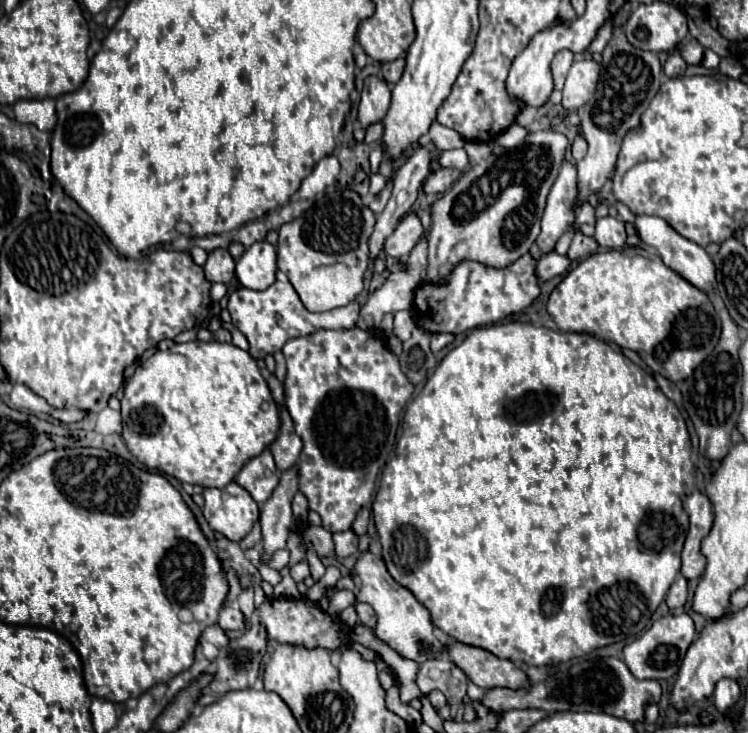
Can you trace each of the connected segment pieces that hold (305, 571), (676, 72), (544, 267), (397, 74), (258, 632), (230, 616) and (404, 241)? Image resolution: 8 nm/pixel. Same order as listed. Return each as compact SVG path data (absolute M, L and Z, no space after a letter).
M299 562L295 566L291 566L291 576L295 582L305 582L309 578L309 564L307 562Z
M679 50L671 52L669 58L667 58L667 62L663 64L663 70L665 70L665 76L667 76L667 78L683 76L683 74L685 74L685 68L687 68L687 64L685 64L685 60L681 58Z
M557 252L545 254L539 262L537 262L537 276L541 278L541 282L557 276L557 274L565 274L569 268L571 260L567 256L561 256Z
M401 56L401 58L397 58L397 60L393 60L393 62L385 62L383 64L383 68L381 68L381 74L383 74L383 78L387 80L387 82L397 82L399 78L401 78L401 74L403 74L403 66L405 66L405 58Z
M253 624L243 636L221 648L215 668L215 680L211 688L243 690L255 684L259 674L259 662L265 654L267 632L261 624Z
M229 606L229 608L225 608L221 614L219 614L219 626L223 628L223 630L227 630L227 632L231 632L231 630L243 630L243 614L241 614L241 610L239 608L233 608L233 606Z
M409 212L407 216L399 220L395 232L385 240L385 252L401 260L413 250L421 234L423 234L423 226L421 226L419 216L415 212Z

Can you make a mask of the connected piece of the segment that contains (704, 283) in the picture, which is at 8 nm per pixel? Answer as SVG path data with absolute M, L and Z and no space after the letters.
M639 214L639 216L635 216L635 222L633 222L633 224L635 224L635 230L637 230L639 238L641 238L645 244L653 246L653 248L659 252L661 260L663 260L671 270L675 270L677 274L681 274L683 278L687 278L693 286L697 286L697 288L701 288L701 290L705 290L705 292L711 288L711 284L715 282L715 266L713 266L713 260L709 258L709 254L705 252L705 248L701 248L699 244L683 238L677 230L673 230L673 228L671 228L663 218L659 218L659 216Z

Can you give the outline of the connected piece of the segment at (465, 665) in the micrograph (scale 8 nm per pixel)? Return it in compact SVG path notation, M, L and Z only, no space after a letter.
M451 642L447 644L447 654L473 684L485 690L497 688L497 686L515 690L527 684L527 676L511 660L497 658L495 654L483 648L461 644L461 642Z

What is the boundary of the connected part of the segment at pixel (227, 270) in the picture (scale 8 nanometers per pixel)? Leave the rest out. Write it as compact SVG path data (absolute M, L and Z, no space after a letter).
M217 248L217 250L213 250L209 254L207 264L205 264L203 270L205 270L205 278L209 282L229 284L235 278L235 260L233 260L233 256L227 250Z

